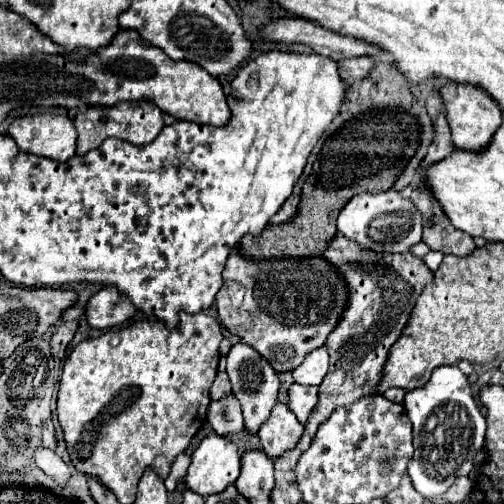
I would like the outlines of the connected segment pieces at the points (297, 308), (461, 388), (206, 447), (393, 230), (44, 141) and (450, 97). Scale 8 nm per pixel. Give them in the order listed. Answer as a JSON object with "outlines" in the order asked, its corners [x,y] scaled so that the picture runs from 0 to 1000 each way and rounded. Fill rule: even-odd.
{"outlines":[[[[466,492],[427,595],[446,651],[502,687],[542,734],[569,738],[589,730],[617,694],[645,683],[688,603],[688,567],[641,508],[498,520]]],[[[907,726],[863,730],[839,770],[804,782],[804,810],[819,837],[823,901],[812,921],[819,964],[839,988],[879,984],[899,964],[899,952],[935,940],[938,909],[958,885],[966,853],[927,746]]],[[[415,861],[383,893],[367,956],[383,976],[415,984],[462,960],[474,948],[474,929],[470,885],[450,865]]],[[[768,377],[756,385],[700,389],[669,433],[669,460],[744,500],[804,500],[835,476],[835,425],[796,381]]],[[[69,226],[34,234],[18,250],[18,266],[38,298],[69,310],[133,321],[149,310],[153,262],[145,238],[125,226]]],[[[887,163],[883,171],[871,175],[871,187],[883,202],[883,230],[887,230],[887,246],[895,254],[899,286],[907,294],[935,298],[935,302],[966,290],[974,270],[998,242],[998,226],[986,210],[986,202],[978,194],[970,194],[954,175],[942,175],[931,167],[891,167]]]]}

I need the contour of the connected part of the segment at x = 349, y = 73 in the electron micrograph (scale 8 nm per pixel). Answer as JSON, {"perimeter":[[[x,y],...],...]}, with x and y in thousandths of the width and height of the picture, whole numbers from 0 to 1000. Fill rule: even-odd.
{"perimeter":[[[704,111],[704,115],[688,115],[688,119],[673,123],[685,167],[696,171],[704,159],[720,159],[724,151],[732,151],[740,127],[744,127],[740,111]]]}

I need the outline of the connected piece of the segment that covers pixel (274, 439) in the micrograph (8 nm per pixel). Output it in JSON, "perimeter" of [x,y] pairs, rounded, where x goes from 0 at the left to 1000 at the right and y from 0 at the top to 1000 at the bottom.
{"perimeter":[[[562,798],[546,802],[546,810],[538,813],[538,825],[514,849],[522,893],[538,909],[562,901],[565,893],[585,889],[597,861],[601,861],[601,845],[593,841],[593,833],[585,833],[585,821]]]}

